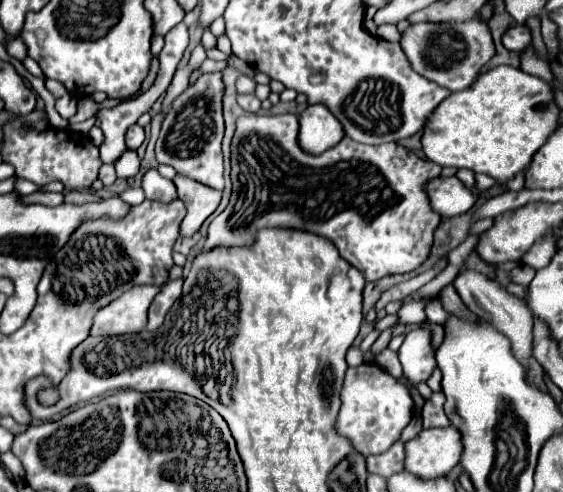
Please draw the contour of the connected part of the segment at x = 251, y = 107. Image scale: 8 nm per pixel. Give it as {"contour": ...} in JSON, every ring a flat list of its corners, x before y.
{"contour":[[238,93,238,105,240,105,244,111,248,111,248,113,260,111,260,101,258,101,256,95,242,95,242,93]]}

